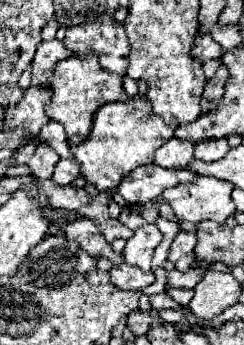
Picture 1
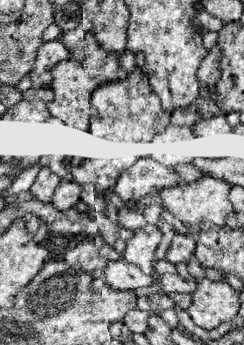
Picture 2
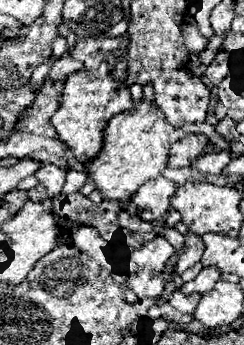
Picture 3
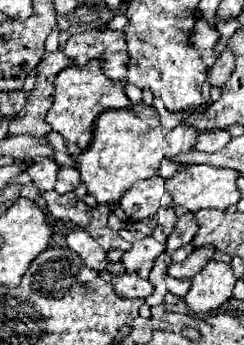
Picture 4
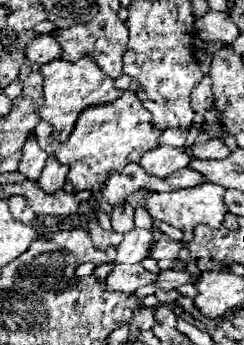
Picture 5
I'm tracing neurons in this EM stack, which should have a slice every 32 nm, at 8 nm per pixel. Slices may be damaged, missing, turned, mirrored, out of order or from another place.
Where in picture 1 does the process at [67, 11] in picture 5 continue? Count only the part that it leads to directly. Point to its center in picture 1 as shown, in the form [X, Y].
[73, 8]

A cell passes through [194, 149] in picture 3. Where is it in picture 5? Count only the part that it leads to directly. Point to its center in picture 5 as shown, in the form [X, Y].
[162, 162]

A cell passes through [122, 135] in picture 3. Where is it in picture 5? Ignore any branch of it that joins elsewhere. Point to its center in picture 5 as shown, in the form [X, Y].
[105, 136]

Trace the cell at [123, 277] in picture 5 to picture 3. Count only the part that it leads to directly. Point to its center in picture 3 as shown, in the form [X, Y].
[145, 285]

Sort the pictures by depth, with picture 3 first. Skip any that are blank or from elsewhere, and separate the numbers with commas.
3, 4, 1, 2, 5

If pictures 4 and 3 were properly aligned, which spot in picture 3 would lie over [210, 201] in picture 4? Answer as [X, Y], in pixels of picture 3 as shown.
[213, 225]

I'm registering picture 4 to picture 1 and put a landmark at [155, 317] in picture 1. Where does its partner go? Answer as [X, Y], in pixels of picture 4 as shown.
[155, 328]

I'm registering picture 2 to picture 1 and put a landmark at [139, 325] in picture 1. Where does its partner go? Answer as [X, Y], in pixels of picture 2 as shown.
[138, 323]

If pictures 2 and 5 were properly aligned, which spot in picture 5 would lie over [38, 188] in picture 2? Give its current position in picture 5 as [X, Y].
[26, 168]

